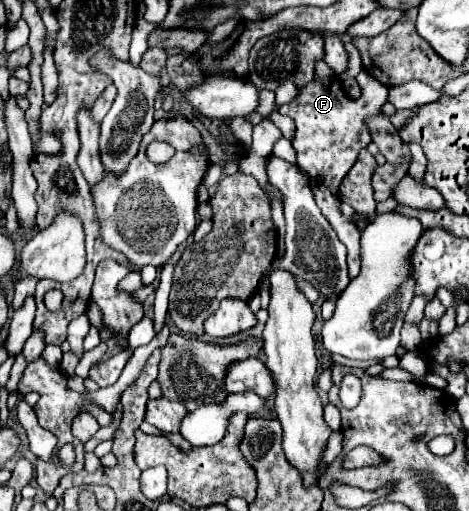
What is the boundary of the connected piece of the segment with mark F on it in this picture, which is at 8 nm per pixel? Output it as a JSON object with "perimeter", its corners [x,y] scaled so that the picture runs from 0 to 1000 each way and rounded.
{"perimeter":[[[772,139],[770,192],[753,196],[736,184],[727,157],[706,145],[684,157],[659,160],[659,168],[638,172],[638,184],[629,196],[595,207],[595,219],[620,227],[633,243],[625,290],[642,301],[642,329],[659,341],[663,372],[676,403],[684,407],[689,423],[701,431],[723,470],[740,485],[740,517],[744,517],[748,544],[765,536],[765,446],[748,431],[740,431],[723,411],[727,403],[723,360],[731,344],[744,337],[744,329],[753,325],[753,317],[761,313],[761,297],[791,278],[791,266],[778,254],[774,231],[810,221],[814,207],[825,200],[827,178],[825,168],[795,153],[783,139]]]}

